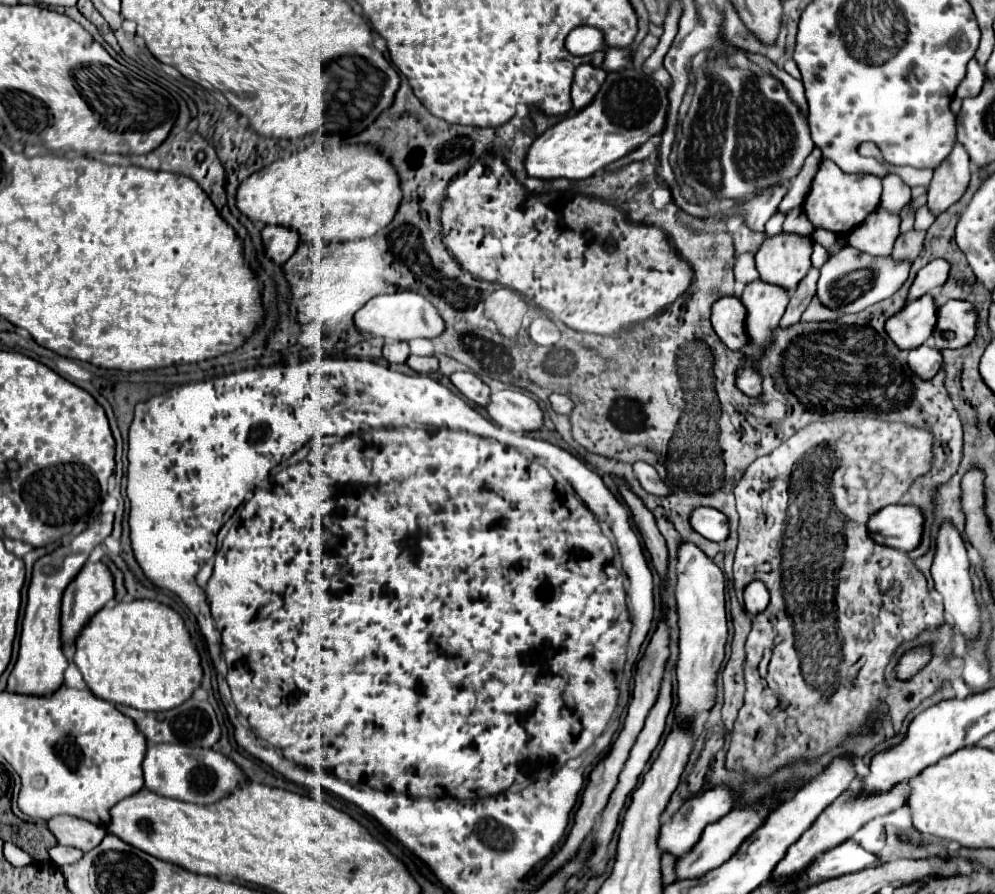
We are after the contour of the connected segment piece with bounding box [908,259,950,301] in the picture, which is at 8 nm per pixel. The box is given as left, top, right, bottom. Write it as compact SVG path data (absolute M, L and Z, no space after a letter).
M936 259L936 261L928 263L926 267L922 267L916 281L910 287L908 301L914 301L916 297L922 297L924 293L932 291L934 287L942 287L948 279L948 273L950 273L950 263L946 259Z

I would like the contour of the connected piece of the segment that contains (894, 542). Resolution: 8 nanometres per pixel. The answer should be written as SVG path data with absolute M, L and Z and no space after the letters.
M888 505L884 511L872 515L872 521L868 523L868 529L872 529L872 537L880 541L882 545L912 551L920 545L922 531L924 531L924 513L916 505Z

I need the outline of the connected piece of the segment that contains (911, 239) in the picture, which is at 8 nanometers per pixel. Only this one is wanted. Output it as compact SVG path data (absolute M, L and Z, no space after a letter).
M910 231L906 235L900 235L896 239L896 245L894 245L894 251L892 251L892 257L898 261L902 259L908 259L910 263L914 263L914 259L920 255L922 251L922 245L924 245L924 233L922 231Z

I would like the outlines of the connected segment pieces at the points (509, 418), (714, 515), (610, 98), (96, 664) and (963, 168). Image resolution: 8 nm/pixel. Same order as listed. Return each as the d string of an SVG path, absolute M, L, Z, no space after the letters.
M516 389L492 393L486 411L494 423L510 431L530 433L542 427L542 409L538 403Z
M696 509L696 513L692 513L692 529L716 543L726 541L730 535L728 519L716 509Z
M634 69L608 73L596 99L586 109L562 119L530 145L524 157L526 173L536 179L588 179L598 169L638 149L652 135L658 135L664 129L666 111L666 89L654 83L650 75L636 73Z
M130 601L130 603L116 603L114 607L100 609L82 633L76 637L76 655L74 663L80 669L88 689L106 701L136 707L142 711L166 711L180 703L184 703L196 687L200 687L202 667L200 655L190 641L190 635L184 627L182 617L164 603L158 601Z
M958 143L948 161L934 171L934 177L928 185L928 209L934 217L954 205L968 189L970 181L970 161L964 147Z

